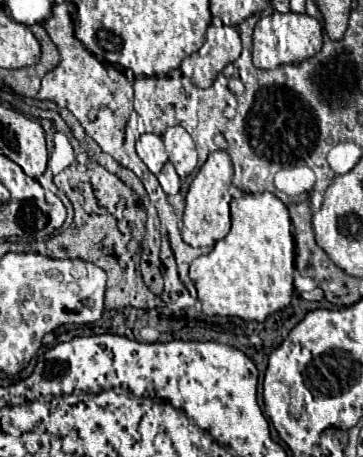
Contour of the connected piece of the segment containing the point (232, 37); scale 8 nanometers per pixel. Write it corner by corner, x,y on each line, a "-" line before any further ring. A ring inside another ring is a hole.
218,18
212,20
206,32
206,42
197,52
183,60
182,74
200,88
210,88
222,68
234,62
242,52
242,42
234,26
222,24

